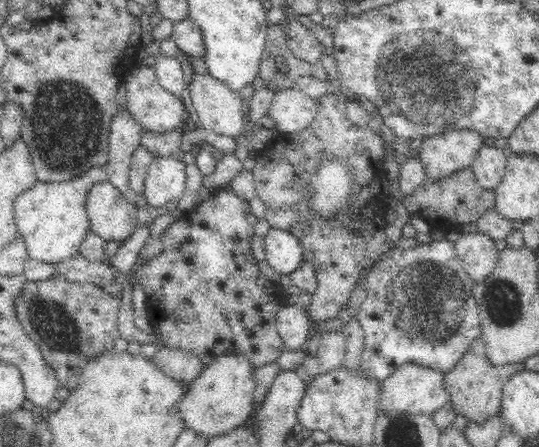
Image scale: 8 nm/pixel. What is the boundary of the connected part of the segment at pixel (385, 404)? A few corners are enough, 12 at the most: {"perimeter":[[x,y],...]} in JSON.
{"perimeter":[[413,362],[382,381],[378,414],[435,415],[443,372]]}

